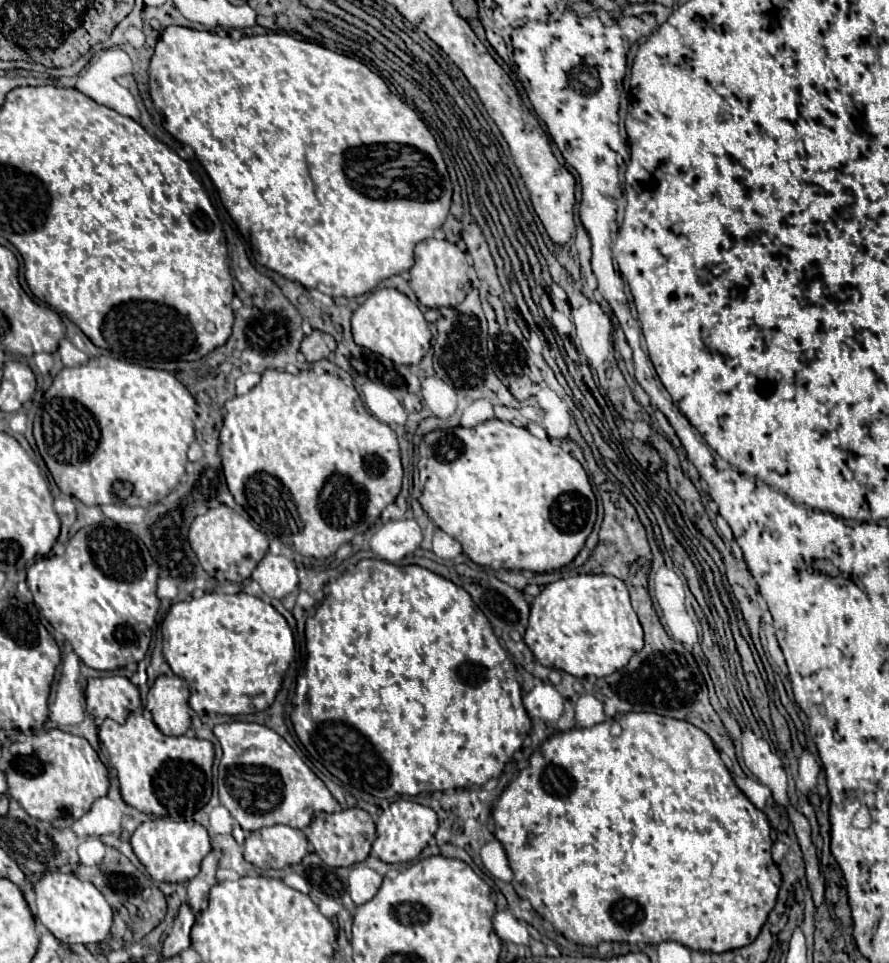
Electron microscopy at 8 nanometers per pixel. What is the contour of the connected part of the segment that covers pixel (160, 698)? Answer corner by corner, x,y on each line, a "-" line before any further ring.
160,675
147,695
145,708
164,735
184,735
190,727
190,689
176,675

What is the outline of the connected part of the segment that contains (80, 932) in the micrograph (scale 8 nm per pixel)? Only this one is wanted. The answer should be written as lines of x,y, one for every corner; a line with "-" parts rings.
46,873
34,885
34,913
40,923
62,943
102,943
112,927
112,907
102,897
102,893
88,881
80,881
76,875

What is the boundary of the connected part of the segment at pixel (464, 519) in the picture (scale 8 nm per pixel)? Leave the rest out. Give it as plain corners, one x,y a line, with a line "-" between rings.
490,419
484,421
476,427
464,429
464,427
450,427
450,429
438,429
428,433
422,443
420,443
420,459
418,463
419,477
424,481
424,489
422,489
422,497
420,497
420,505
422,509
428,513
428,517
448,535
452,535
460,545
462,551
478,565
482,567
492,567
492,569
518,569
518,571
534,571
534,573
544,573
544,571
552,571
552,569
560,569
564,565
568,565
578,551
584,547
586,537
590,535
594,521
596,521
596,497
592,493
590,481
586,471
582,469
582,465
566,451
562,451
560,445
552,445
548,439
540,441
538,437
534,437
528,429
524,427
516,427
512,423
504,423
498,419

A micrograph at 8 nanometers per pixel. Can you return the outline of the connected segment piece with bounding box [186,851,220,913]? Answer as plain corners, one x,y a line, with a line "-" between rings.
210,851
204,861
202,861
202,869
198,873
198,877
190,879
188,883
188,905
192,907
192,911
200,913
206,903
208,903
208,893
210,893
210,887
216,885
216,869
218,869
218,857
220,853
218,851

